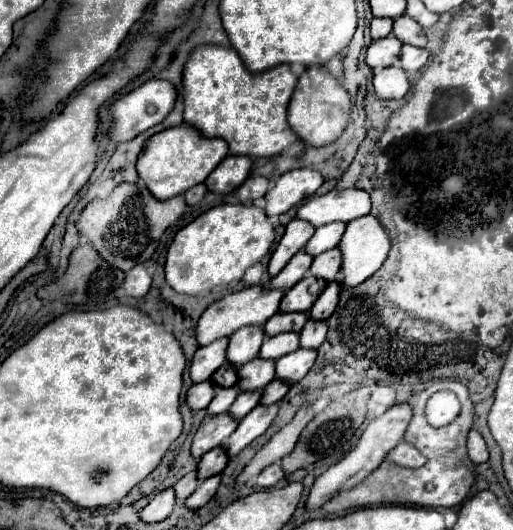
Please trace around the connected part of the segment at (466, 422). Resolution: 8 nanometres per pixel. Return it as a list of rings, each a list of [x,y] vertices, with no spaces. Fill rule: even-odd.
[[[438,381],[432,387],[424,389],[414,399],[414,417],[406,431],[406,441],[410,441],[420,453],[430,453],[426,465],[420,469],[404,469],[394,463],[382,463],[374,469],[362,483],[358,483],[350,491],[342,491],[332,497],[322,509],[326,513],[340,513],[354,507],[368,507],[368,505],[418,505],[418,507],[456,507],[464,503],[472,485],[476,483],[476,465],[470,461],[466,453],[466,435],[472,429],[474,419],[474,405],[468,397],[468,389],[460,381]],[[450,389],[458,395],[462,403],[460,415],[446,427],[432,427],[424,421],[424,405],[434,391]]]

